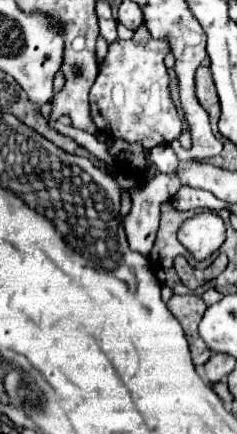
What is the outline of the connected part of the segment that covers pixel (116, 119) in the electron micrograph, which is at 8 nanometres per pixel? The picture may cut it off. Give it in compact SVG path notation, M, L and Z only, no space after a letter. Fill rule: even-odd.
M140 24L140 28L134 32L130 40L114 40L108 46L108 54L100 64L100 74L90 90L90 104L96 108L94 122L98 130L102 130L106 136L120 138L126 142L136 142L146 148L158 146L158 144L168 144L174 138L180 136L182 132L182 118L178 114L178 108L172 102L170 96L170 76L168 68L164 66L164 56L170 52L168 40L156 40L150 36L148 28Z

